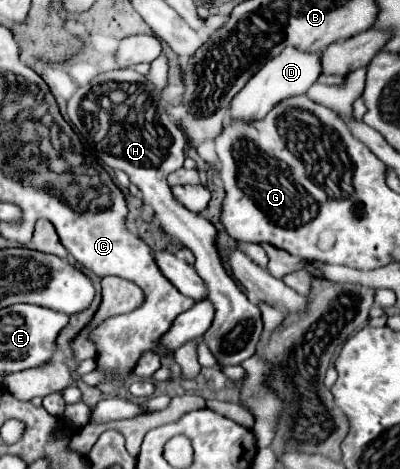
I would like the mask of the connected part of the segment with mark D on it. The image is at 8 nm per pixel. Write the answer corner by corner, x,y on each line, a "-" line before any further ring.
287,47
287,51
281,51
275,59
267,61
249,81
247,85
235,95
231,103
231,117
243,119
243,121
253,121
253,119
263,119
275,103
283,101
285,97
305,93
321,75
321,63
319,63
319,53
309,53
309,51
299,51
297,47

